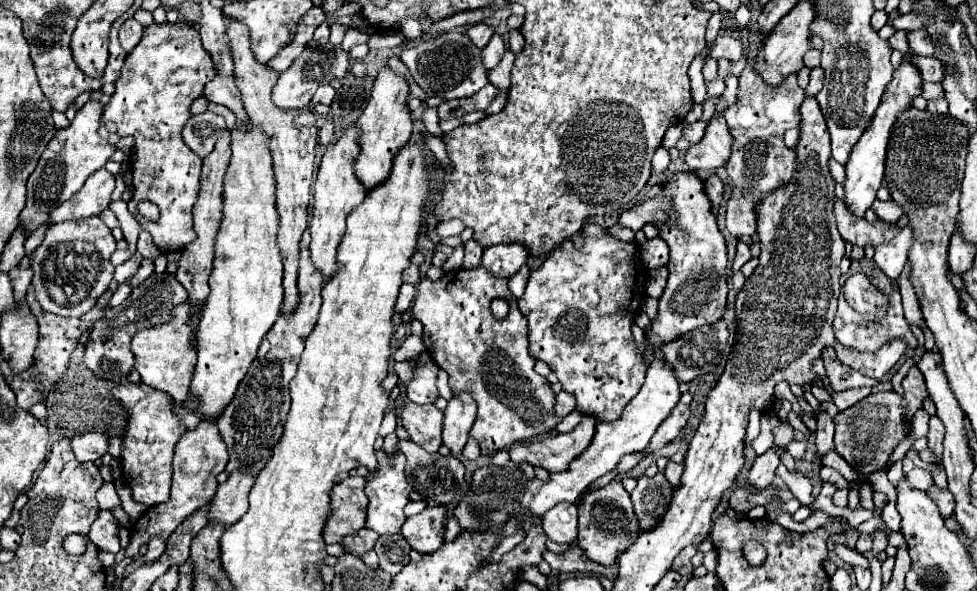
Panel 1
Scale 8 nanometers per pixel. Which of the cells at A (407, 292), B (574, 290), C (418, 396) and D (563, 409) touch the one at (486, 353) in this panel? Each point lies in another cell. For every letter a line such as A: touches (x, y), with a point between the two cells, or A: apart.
A: touches (414, 296)
B: touches (527, 328)
C: touches (435, 363)
D: touches (554, 410)

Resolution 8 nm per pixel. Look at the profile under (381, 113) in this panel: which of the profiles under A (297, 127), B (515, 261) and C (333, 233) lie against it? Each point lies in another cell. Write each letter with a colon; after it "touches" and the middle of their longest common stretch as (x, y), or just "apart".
A: apart
B: apart
C: touches (356, 158)

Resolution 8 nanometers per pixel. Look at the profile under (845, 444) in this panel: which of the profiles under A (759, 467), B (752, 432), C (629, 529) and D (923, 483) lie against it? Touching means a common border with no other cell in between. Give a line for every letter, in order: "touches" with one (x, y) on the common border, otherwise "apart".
A: apart
B: apart
C: apart
D: apart

